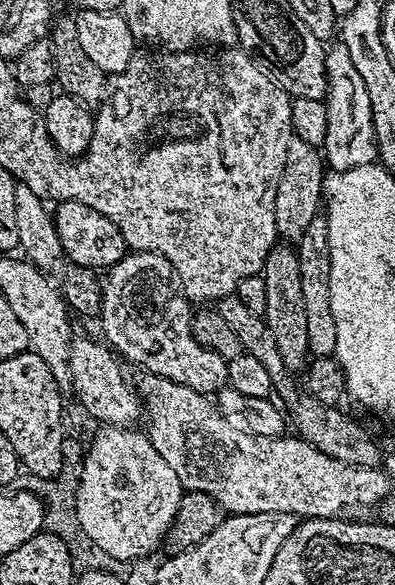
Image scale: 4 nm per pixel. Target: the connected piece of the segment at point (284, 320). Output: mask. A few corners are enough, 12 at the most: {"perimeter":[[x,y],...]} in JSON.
{"perimeter":[[276,245],[263,316],[292,372],[310,354],[298,252]]}

